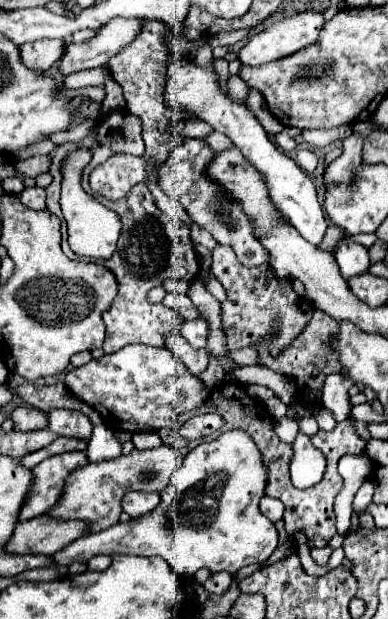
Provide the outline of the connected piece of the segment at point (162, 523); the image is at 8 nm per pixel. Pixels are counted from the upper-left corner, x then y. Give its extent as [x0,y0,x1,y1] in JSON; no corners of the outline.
[53,435,279,577]

